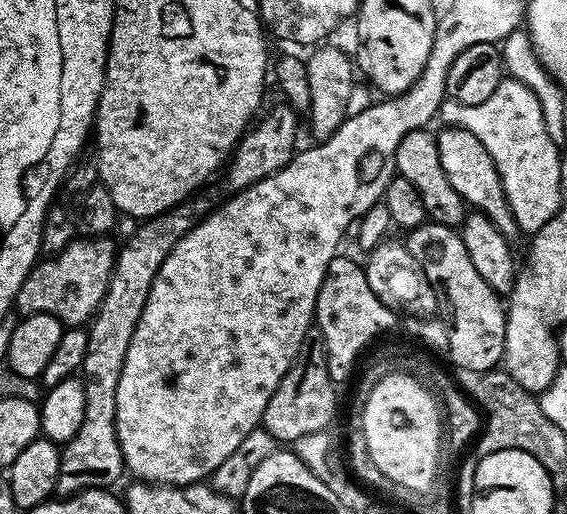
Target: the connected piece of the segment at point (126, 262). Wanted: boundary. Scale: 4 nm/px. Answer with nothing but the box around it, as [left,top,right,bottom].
[55,196,211,497]

